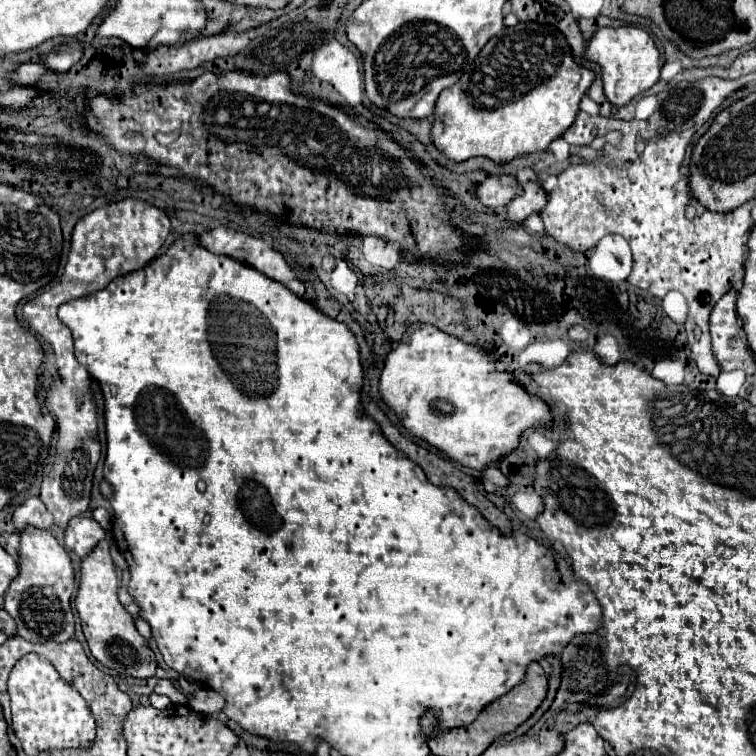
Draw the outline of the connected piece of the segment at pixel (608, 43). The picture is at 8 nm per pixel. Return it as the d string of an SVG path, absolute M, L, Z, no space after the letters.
M623 25L617 29L605 27L605 29L595 31L593 37L587 41L583 57L601 67L601 81L603 81L605 97L617 107L627 105L631 99L635 99L637 95L641 95L643 91L647 91L659 81L659 73L661 73L659 51L651 35L631 25Z

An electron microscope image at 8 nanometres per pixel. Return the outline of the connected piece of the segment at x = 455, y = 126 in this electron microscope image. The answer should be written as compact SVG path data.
M533 21L517 23L495 35L479 51L473 61L473 69L465 73L457 83L443 89L435 101L431 141L451 161L461 163L471 157L487 157L495 163L509 163L519 155L545 151L549 143L561 137L575 121L579 113L579 101L593 83L595 73L583 65L577 65L567 49L565 37L549 25Z

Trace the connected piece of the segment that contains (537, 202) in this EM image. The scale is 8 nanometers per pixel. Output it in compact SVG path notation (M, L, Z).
M527 181L521 185L517 195L509 201L507 209L507 219L511 223L523 223L529 215L539 213L543 205L547 203L547 193L539 187L539 181Z

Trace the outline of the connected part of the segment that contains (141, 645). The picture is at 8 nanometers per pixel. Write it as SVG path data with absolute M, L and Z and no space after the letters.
M107 536L95 547L93 553L89 553L81 561L81 585L79 585L75 605L81 617L83 635L89 645L91 655L99 663L103 663L107 669L113 669L117 673L131 675L137 679L151 679L155 677L155 669L157 669L155 655L149 649L147 641L139 635L133 617L123 609L123 605L117 599L119 579L117 579L115 565L110 555L110 545L113 542L113 536Z

